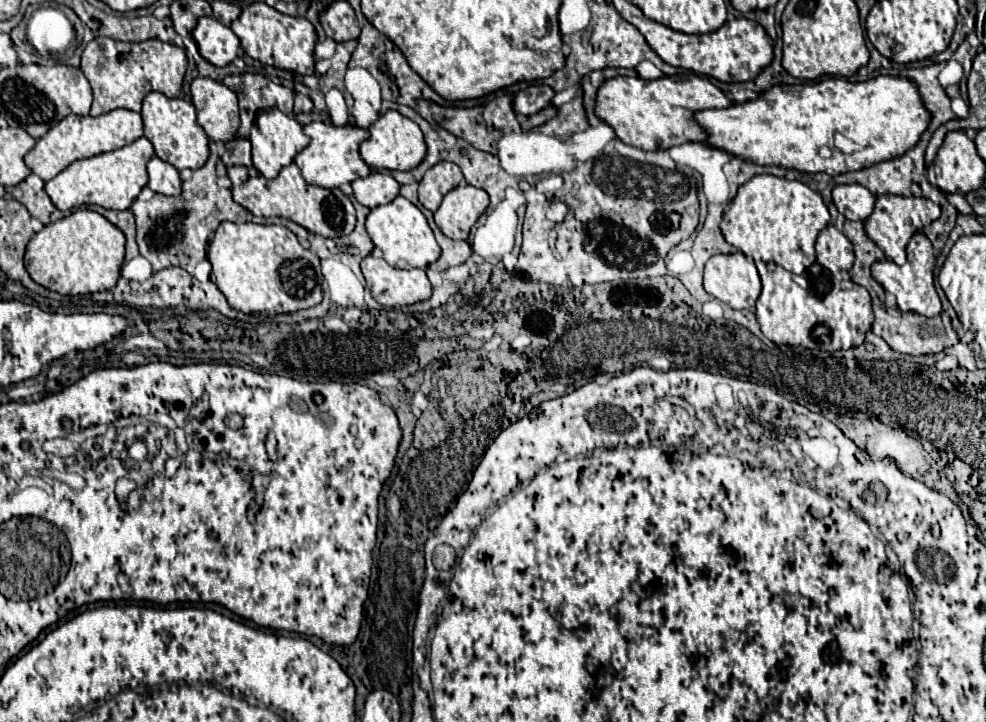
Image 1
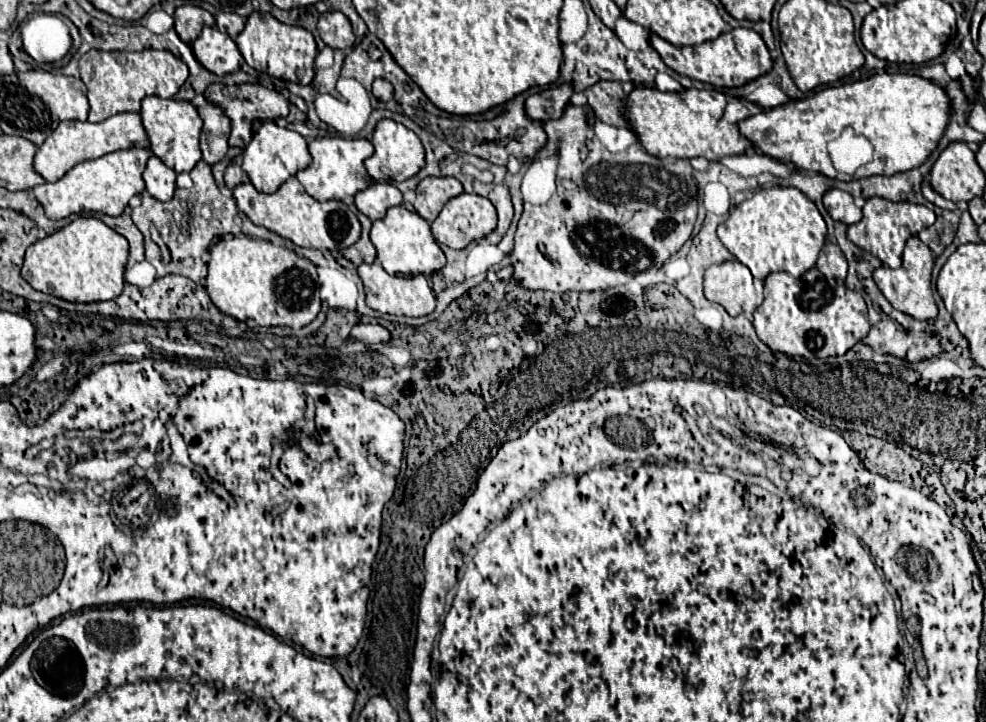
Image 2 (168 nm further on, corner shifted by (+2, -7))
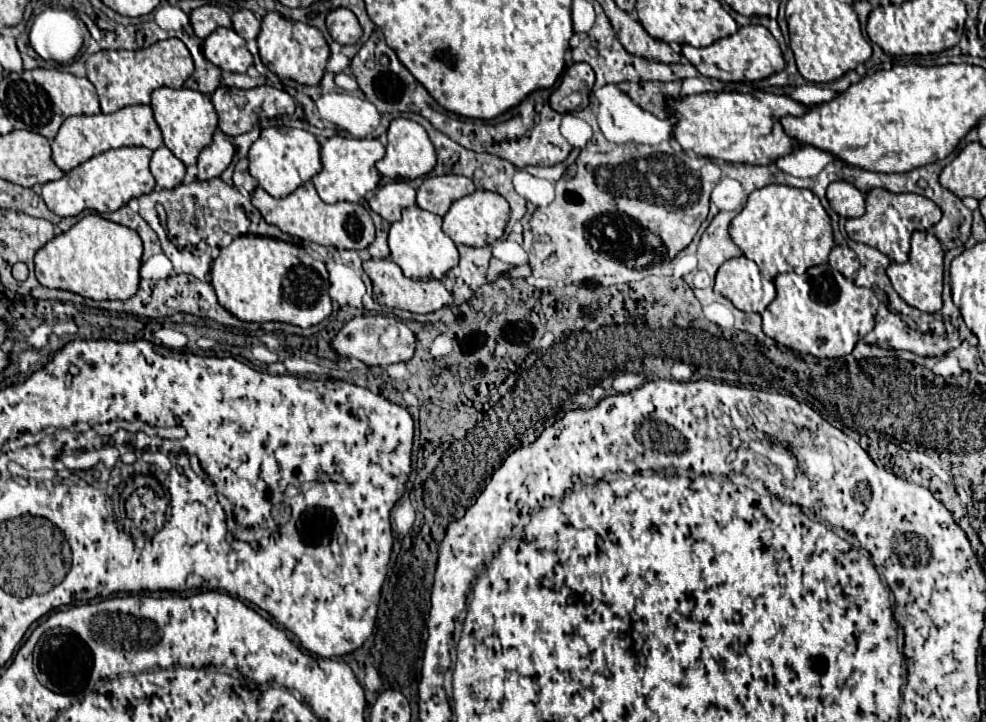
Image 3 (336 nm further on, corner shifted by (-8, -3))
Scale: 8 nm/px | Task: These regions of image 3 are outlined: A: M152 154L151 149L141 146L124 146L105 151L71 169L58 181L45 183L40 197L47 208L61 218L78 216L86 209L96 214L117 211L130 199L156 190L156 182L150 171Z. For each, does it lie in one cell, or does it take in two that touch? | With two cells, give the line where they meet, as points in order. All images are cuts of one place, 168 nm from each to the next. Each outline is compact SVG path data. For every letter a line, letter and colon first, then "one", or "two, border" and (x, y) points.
A: one

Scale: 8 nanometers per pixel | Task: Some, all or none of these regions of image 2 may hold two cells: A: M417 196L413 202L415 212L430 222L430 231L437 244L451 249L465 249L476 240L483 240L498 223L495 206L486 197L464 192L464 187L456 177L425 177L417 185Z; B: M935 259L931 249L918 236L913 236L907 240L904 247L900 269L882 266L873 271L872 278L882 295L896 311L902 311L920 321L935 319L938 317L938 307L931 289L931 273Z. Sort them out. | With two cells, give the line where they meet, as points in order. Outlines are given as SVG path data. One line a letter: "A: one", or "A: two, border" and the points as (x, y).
A: two, border (464, 192), (451, 198), (431, 222)
B: one

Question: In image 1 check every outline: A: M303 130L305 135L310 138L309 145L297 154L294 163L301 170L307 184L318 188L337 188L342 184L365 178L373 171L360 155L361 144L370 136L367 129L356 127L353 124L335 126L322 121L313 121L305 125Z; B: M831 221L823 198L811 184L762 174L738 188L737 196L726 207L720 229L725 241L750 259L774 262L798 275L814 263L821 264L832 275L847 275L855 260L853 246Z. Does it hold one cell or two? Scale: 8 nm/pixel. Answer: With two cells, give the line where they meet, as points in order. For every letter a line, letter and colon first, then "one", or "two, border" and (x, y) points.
A: one
B: two, border (830, 221), (818, 234), (814, 243), (816, 262)

